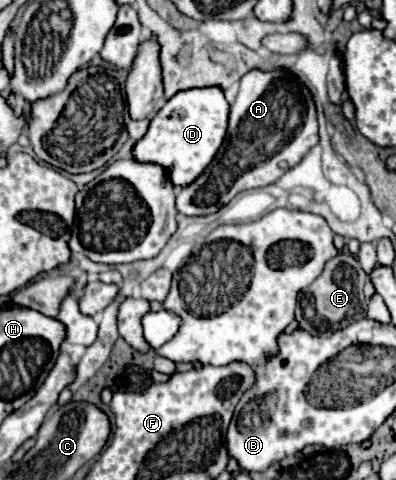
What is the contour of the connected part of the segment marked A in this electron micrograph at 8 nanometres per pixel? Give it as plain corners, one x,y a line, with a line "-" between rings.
285,68
249,70
229,112
229,138
207,170
189,186
177,190
177,210
187,216
217,212
235,194
275,184
319,142
317,110
311,92

